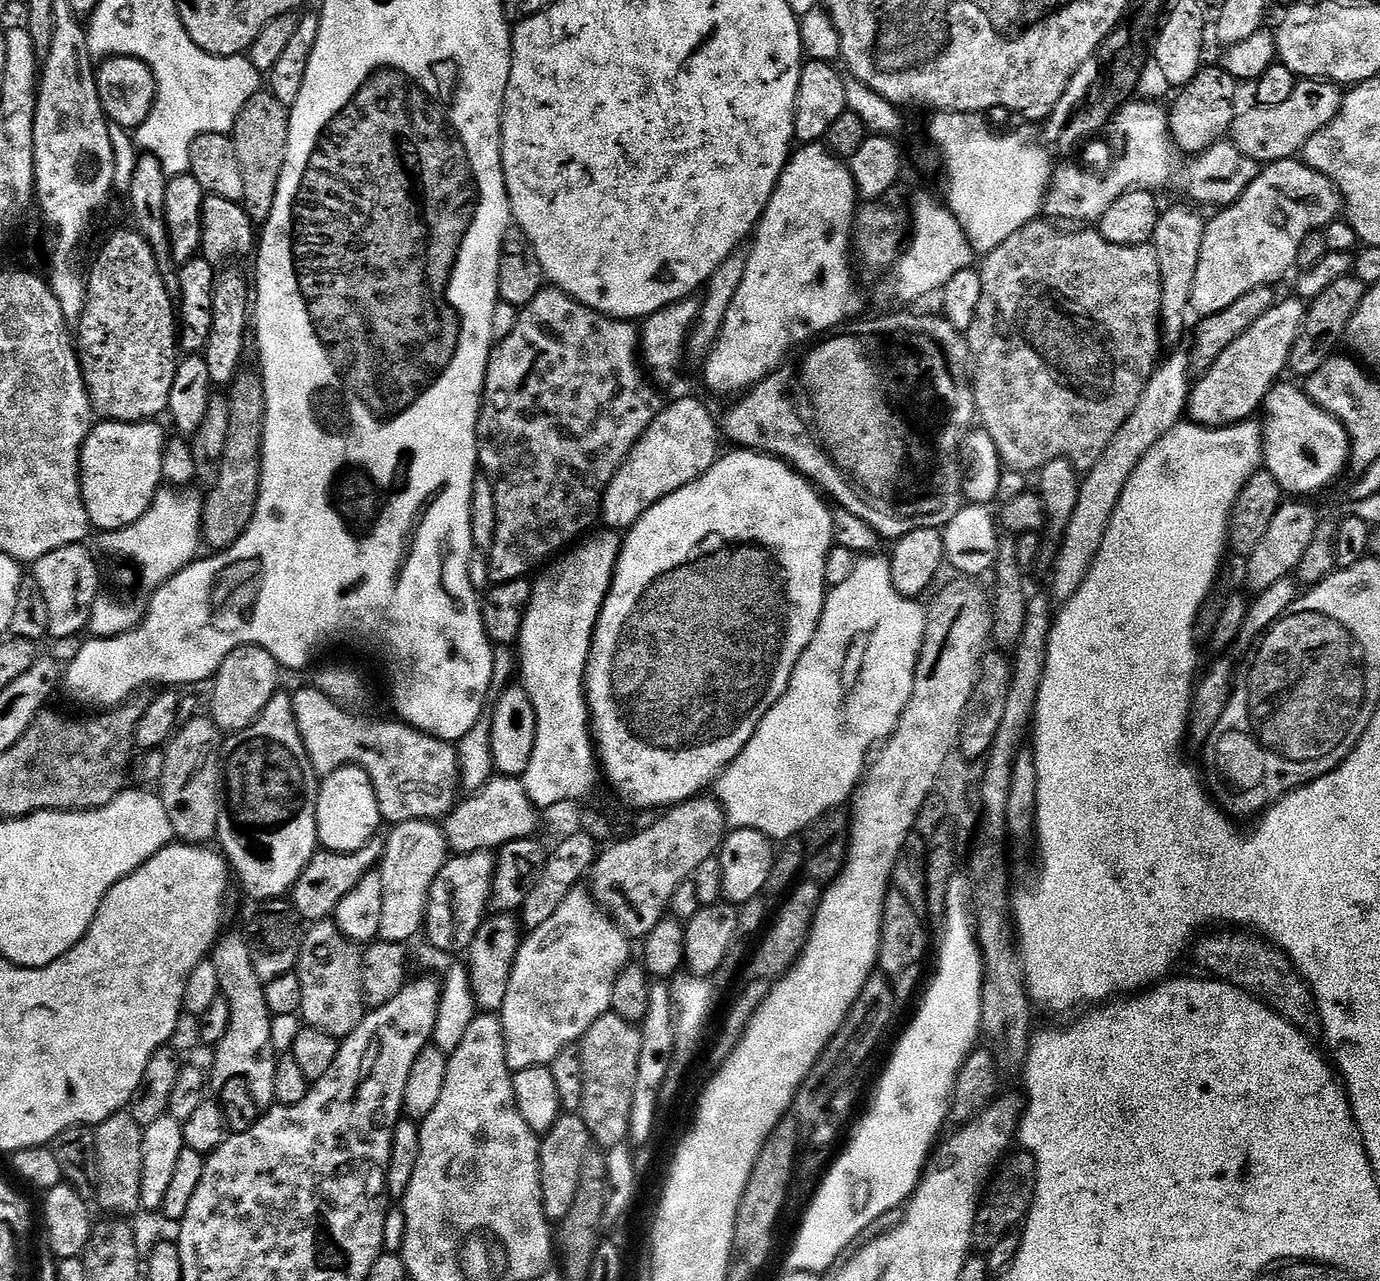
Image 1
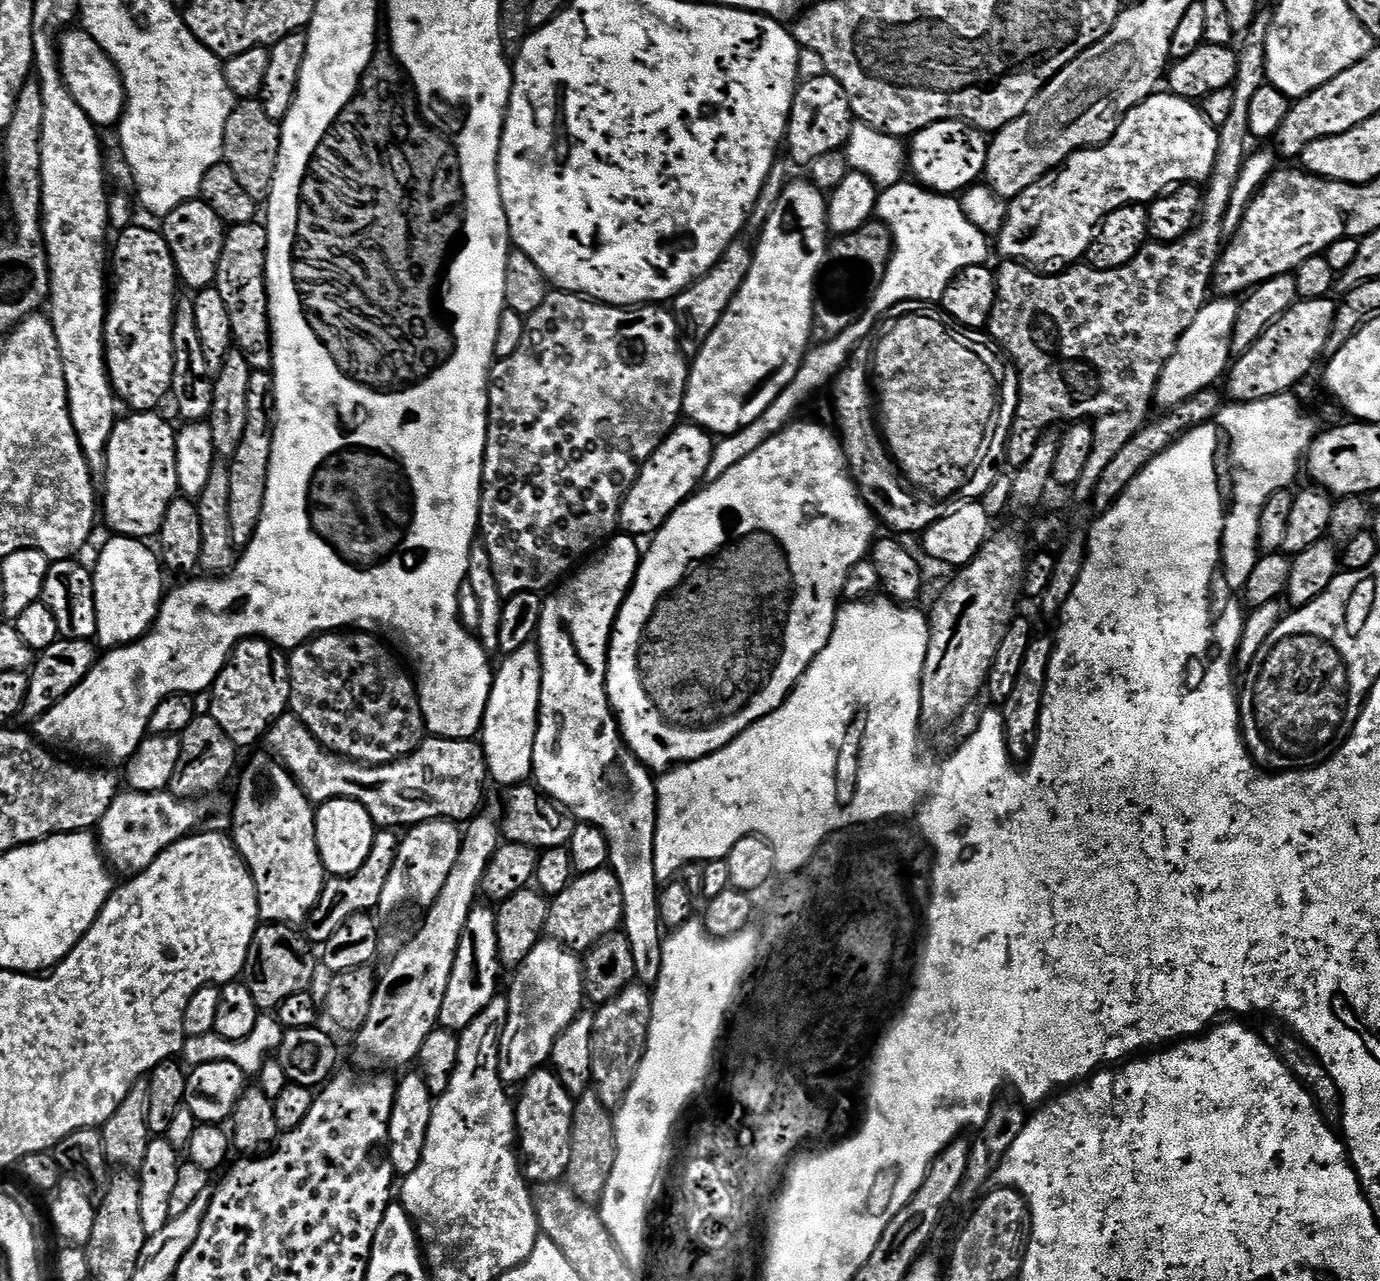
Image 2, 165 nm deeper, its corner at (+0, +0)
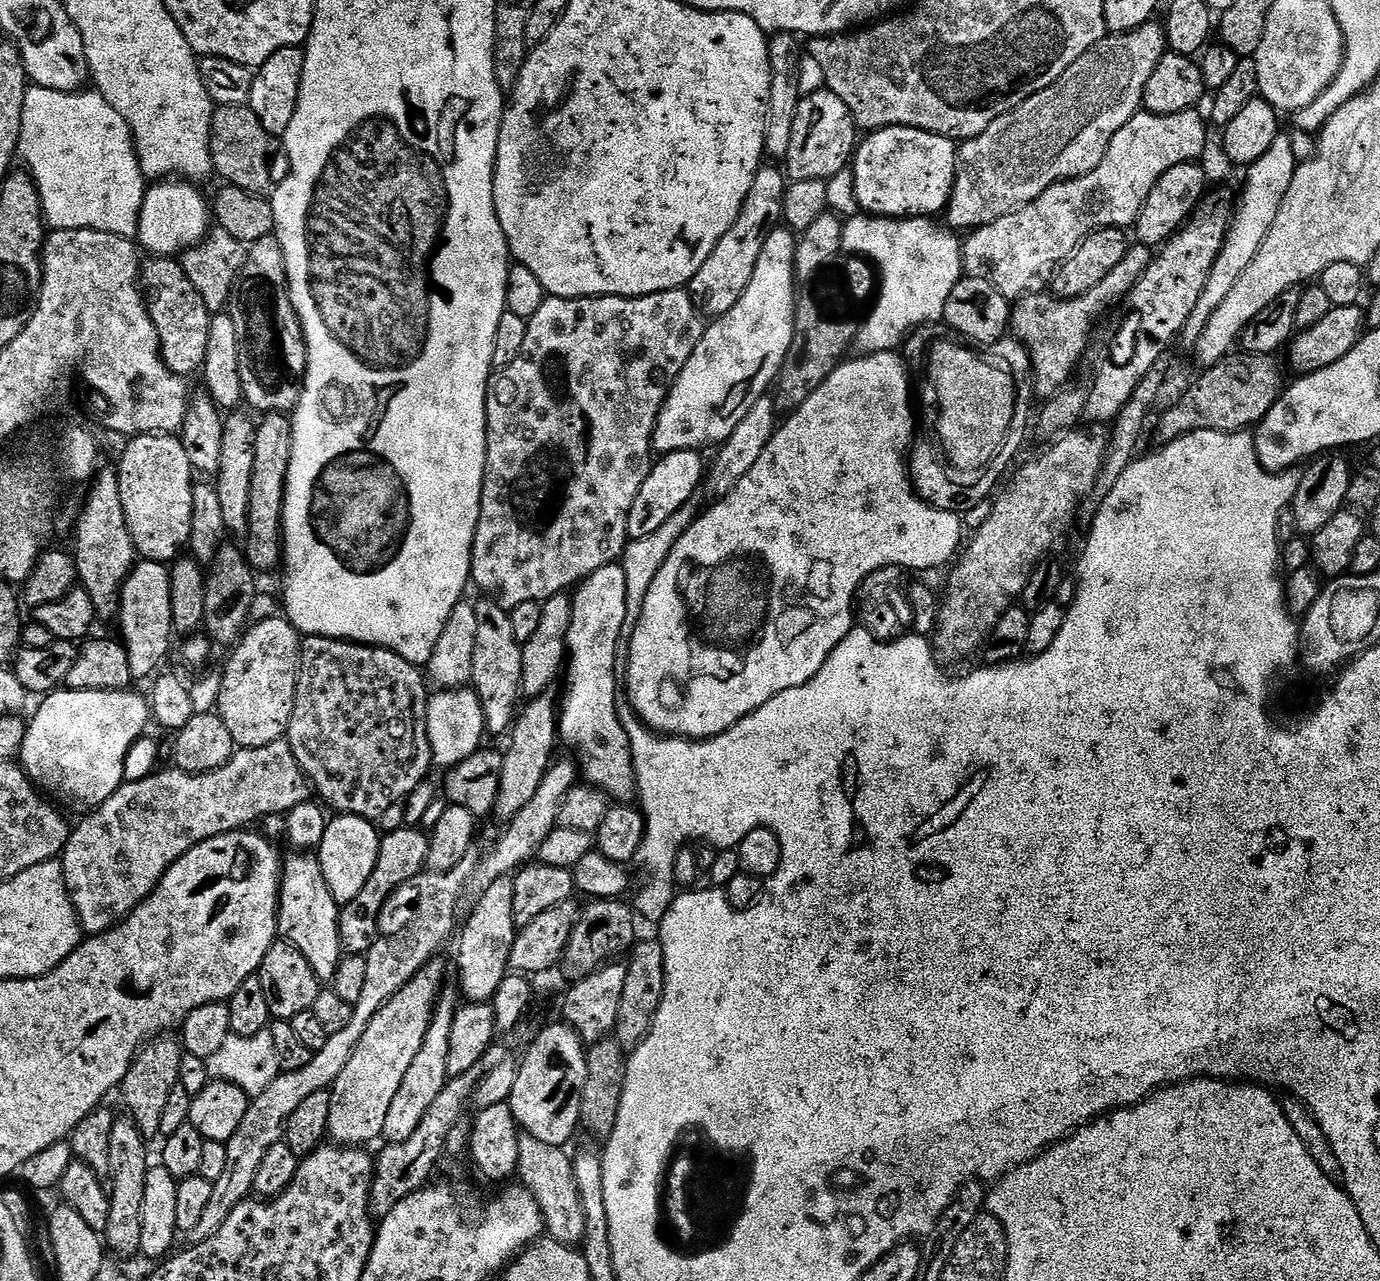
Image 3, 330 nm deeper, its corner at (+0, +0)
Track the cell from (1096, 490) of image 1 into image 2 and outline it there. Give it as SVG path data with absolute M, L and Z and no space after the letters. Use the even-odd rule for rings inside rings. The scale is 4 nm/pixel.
M1212 298L1198 310L1198 318L1190 322L1186 334L1178 342L1172 357L1164 364L1162 374L1156 383L1154 404L1160 410L1174 410L1182 402L1207 393L1207 388L1216 379L1229 371L1230 342L1234 334L1234 322L1238 318L1240 304L1232 298Z

